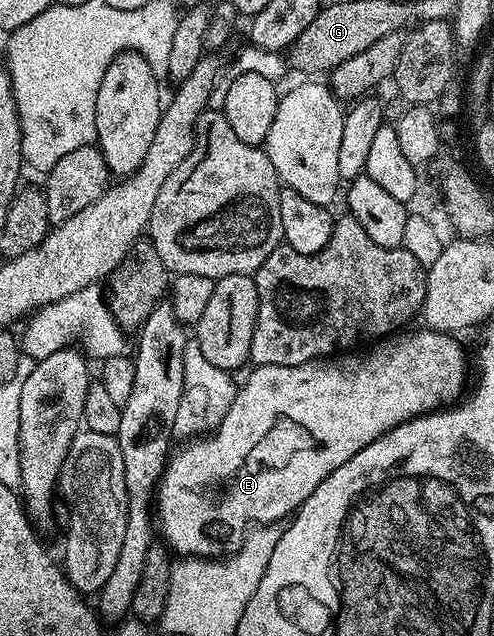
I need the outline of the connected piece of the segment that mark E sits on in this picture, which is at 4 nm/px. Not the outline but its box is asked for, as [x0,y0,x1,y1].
[156,327,467,558]

